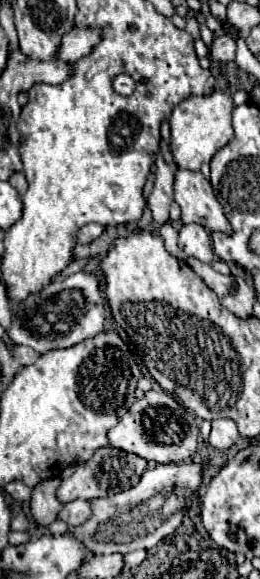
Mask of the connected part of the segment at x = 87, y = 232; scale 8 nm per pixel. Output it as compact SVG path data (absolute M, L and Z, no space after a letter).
M85 224L79 228L77 232L77 244L89 244L93 242L95 238L99 238L103 234L103 226L101 224Z

